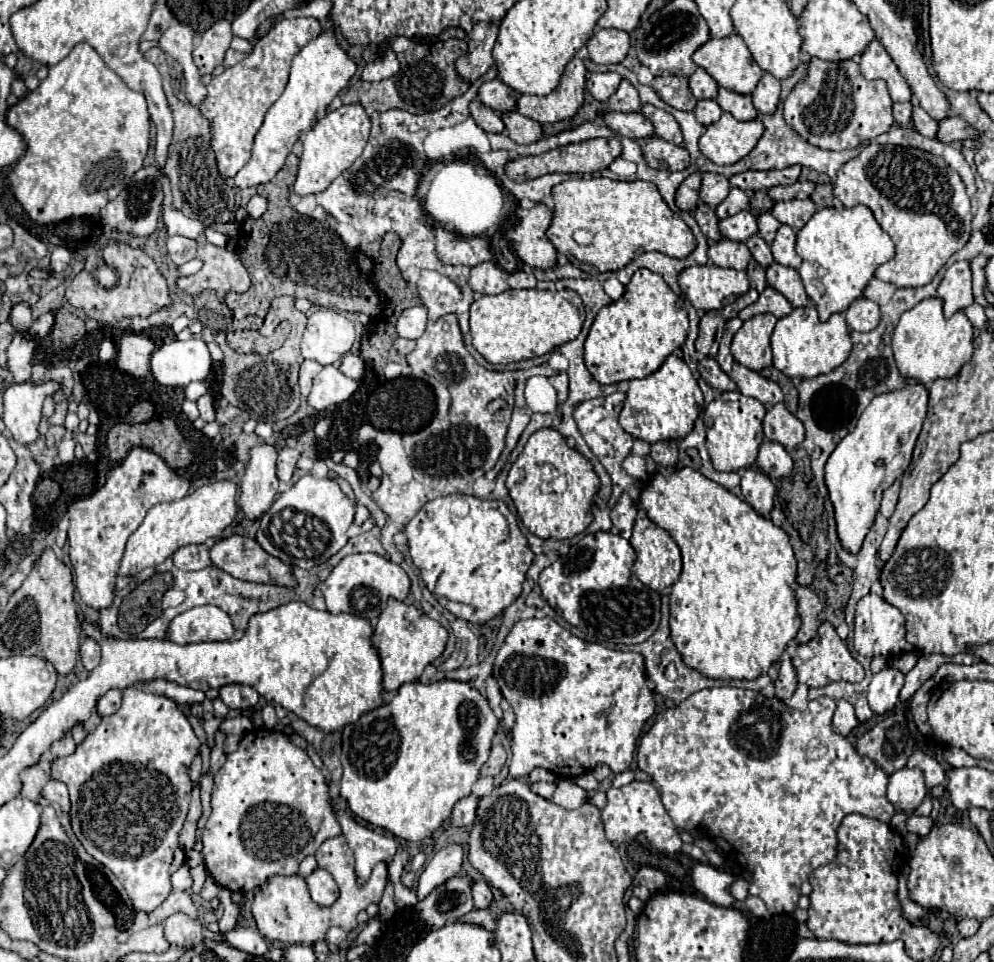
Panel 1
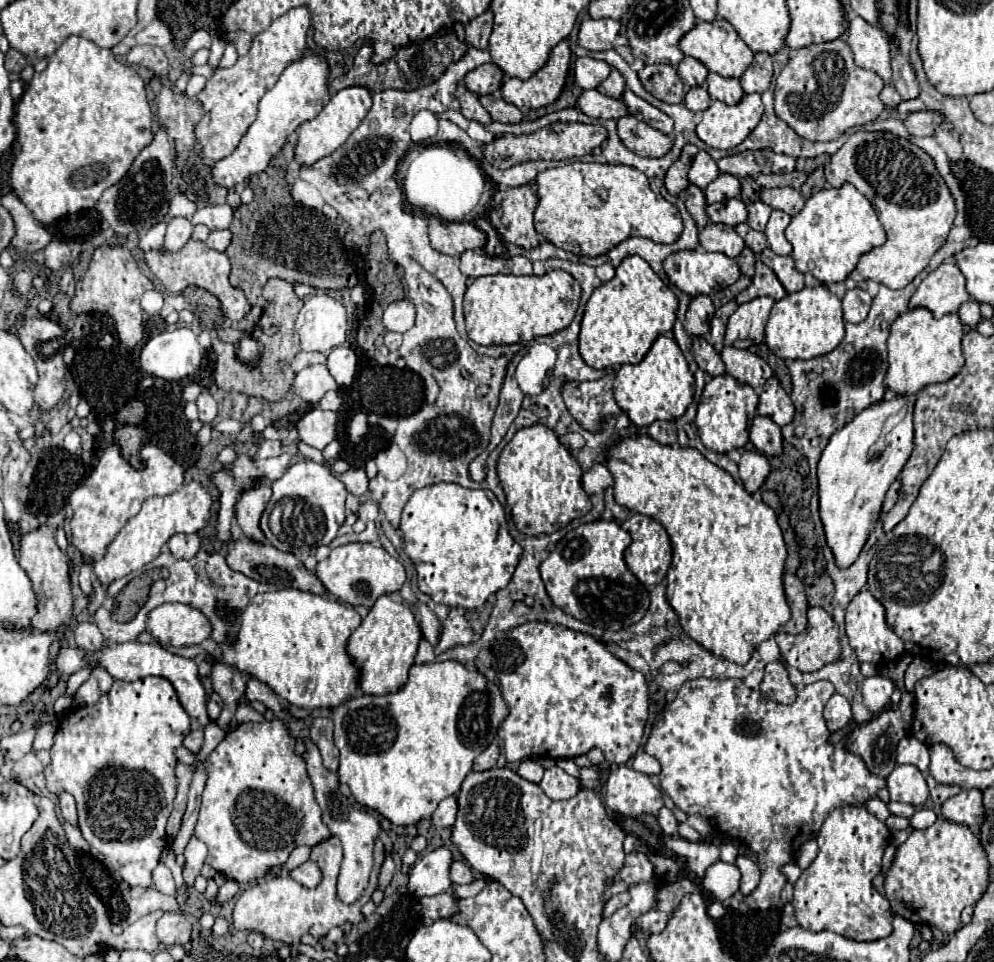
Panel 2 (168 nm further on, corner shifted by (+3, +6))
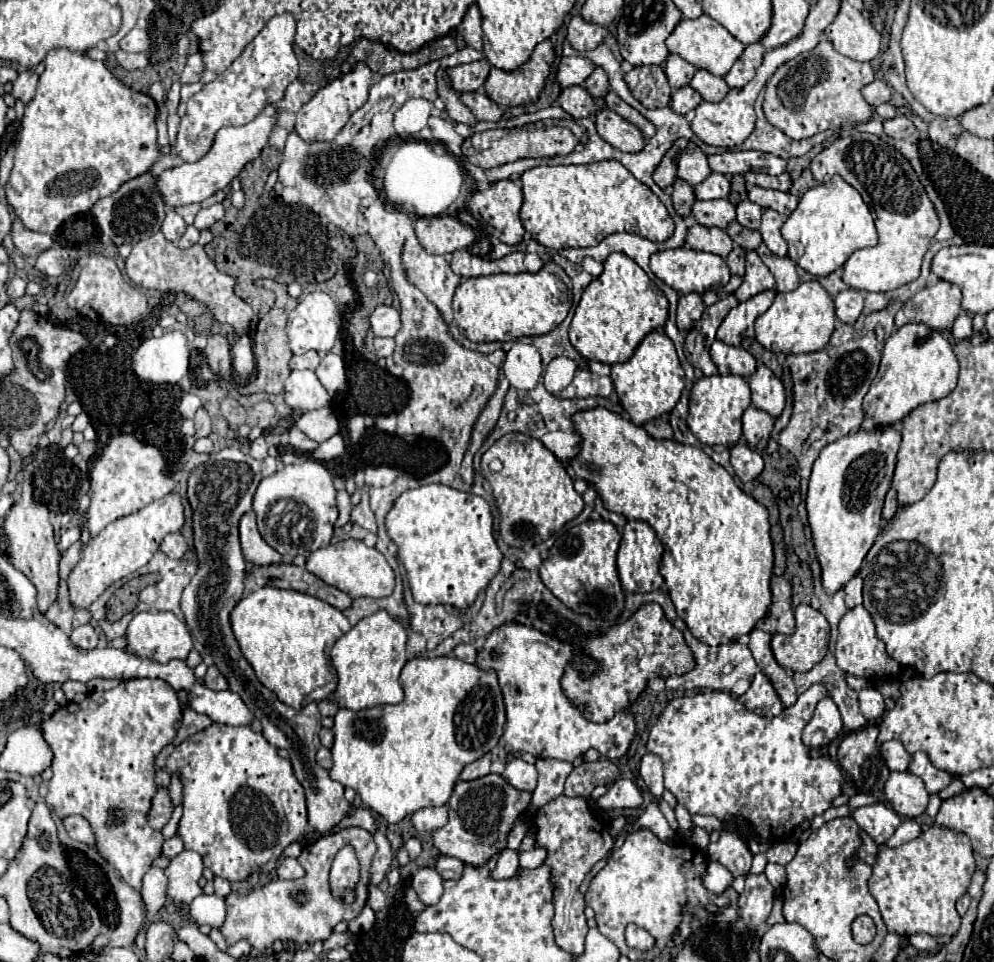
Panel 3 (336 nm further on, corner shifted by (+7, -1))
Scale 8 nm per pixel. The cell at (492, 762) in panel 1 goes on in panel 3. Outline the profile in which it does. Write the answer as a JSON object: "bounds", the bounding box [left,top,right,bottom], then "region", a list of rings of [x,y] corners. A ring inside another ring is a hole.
{"bounds":[459,753,491,781],"region":[[[487,753],[487,755],[483,755],[481,759],[469,763],[469,765],[461,771],[459,779],[461,779],[461,781],[473,781],[473,779],[479,779],[479,777],[483,777],[483,775],[489,775],[489,765],[491,765],[491,755]]]}

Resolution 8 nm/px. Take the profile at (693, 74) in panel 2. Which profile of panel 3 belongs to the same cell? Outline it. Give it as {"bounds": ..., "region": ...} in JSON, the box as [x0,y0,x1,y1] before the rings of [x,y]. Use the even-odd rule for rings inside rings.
{"bounds":[665,55,697,89],"region":[[[667,55],[667,61],[665,61],[665,75],[669,79],[669,85],[673,89],[679,89],[679,87],[685,87],[689,85],[693,73],[697,69],[693,65],[689,65],[687,61],[683,61],[679,55]]]}

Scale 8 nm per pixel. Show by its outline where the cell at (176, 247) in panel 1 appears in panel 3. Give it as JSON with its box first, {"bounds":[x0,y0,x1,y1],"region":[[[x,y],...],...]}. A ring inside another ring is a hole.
{"bounds":[161,209,185,241],"region":[[[173,209],[171,211],[167,211],[167,215],[165,215],[165,221],[163,221],[163,225],[161,225],[161,231],[163,231],[163,235],[169,239],[169,241],[177,241],[183,233],[185,233],[185,221],[183,221],[183,217],[181,215],[177,215]]]}

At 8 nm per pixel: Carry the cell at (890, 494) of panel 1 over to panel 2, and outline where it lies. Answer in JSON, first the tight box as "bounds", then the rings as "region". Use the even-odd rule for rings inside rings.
{"bounds":[883,480,901,514],"region":[[[895,480],[895,482],[891,484],[891,488],[887,490],[887,494],[885,494],[885,500],[883,500],[883,512],[885,512],[885,514],[887,514],[887,512],[889,512],[893,506],[895,506],[899,488],[901,488],[901,482],[899,482],[899,480]]]}

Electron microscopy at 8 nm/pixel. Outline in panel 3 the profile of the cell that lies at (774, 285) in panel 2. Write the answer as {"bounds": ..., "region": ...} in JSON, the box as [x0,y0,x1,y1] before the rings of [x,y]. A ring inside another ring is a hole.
{"bounds":[735,251,775,301],"region":[[[755,251],[747,253],[747,263],[745,263],[745,275],[741,287],[735,291],[735,297],[739,301],[747,301],[753,295],[765,291],[765,289],[775,289],[775,277],[767,269],[767,265],[759,259]]]}

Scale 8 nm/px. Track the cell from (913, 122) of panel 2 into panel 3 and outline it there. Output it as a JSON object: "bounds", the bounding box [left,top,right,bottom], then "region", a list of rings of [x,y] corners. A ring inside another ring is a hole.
{"bounds":[883,115,915,139],"region":[[[897,115],[893,119],[883,121],[883,131],[891,139],[907,139],[915,135],[915,125],[905,115]]]}

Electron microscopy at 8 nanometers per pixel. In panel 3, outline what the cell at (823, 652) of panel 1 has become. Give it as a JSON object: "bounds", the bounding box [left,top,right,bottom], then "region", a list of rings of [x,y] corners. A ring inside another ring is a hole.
{"bounds":[771,603,829,671],"region":[[[799,603],[793,611],[795,611],[795,633],[773,635],[771,649],[777,663],[783,669],[809,671],[827,653],[829,623],[817,609],[813,609],[807,603]]]}

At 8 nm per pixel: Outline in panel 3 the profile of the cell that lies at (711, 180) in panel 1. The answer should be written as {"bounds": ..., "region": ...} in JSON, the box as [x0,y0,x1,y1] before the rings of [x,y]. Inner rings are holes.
{"bounds":[677,141,711,185],"region":[[[689,141],[687,149],[681,151],[679,161],[677,161],[677,175],[681,179],[685,179],[689,185],[699,185],[703,179],[707,179],[711,173],[709,165],[707,165],[707,155]]]}

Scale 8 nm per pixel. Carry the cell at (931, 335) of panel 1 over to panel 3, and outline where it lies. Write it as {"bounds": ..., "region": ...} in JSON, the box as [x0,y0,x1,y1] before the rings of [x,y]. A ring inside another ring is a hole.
{"bounds":[863,323,959,427],"region":[[[919,323],[903,325],[885,343],[877,377],[873,379],[863,399],[865,417],[871,417],[875,425],[893,427],[899,421],[903,421],[915,407],[947,397],[947,393],[951,393],[957,385],[957,375],[959,375],[957,357],[953,355],[949,341],[941,333],[931,331],[927,325]],[[919,337],[929,339],[923,345],[919,345],[917,343]]]}

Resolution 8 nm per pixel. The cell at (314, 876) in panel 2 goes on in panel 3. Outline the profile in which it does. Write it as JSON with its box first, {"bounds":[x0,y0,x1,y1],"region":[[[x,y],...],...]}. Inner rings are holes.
{"bounds":[277,857,305,879],"region":[[[285,857],[285,859],[281,859],[281,863],[277,867],[277,875],[279,875],[279,879],[299,879],[305,875],[305,869],[297,863],[297,859]]]}

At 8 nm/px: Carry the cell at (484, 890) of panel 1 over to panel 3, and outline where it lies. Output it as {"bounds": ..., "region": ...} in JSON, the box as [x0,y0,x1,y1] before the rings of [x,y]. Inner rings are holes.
{"bounds":[435,855,463,879],"region":[[[437,855],[435,857],[435,871],[443,877],[443,879],[459,879],[463,873],[463,863],[455,857],[447,857],[447,855]]]}

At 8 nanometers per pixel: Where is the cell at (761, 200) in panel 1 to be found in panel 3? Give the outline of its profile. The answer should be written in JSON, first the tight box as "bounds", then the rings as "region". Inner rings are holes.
{"bounds":[729,175,747,205],"region":[[[733,175],[731,177],[731,193],[729,193],[729,201],[733,205],[737,205],[739,201],[747,199],[747,189],[745,189],[745,179],[743,175]]]}

